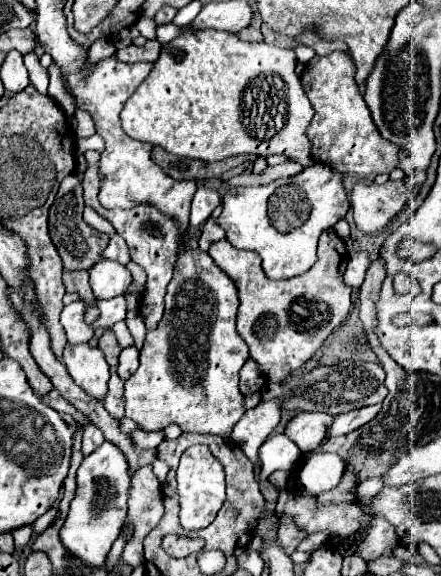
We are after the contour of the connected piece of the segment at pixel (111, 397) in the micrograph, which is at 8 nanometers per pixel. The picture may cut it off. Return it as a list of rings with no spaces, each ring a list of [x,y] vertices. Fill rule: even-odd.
[[[113,374],[111,380],[108,381],[108,392],[104,396],[105,409],[117,420],[121,420],[125,416],[125,396],[123,396],[123,380]]]

